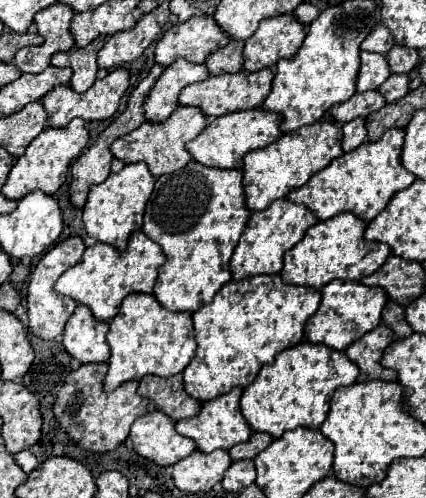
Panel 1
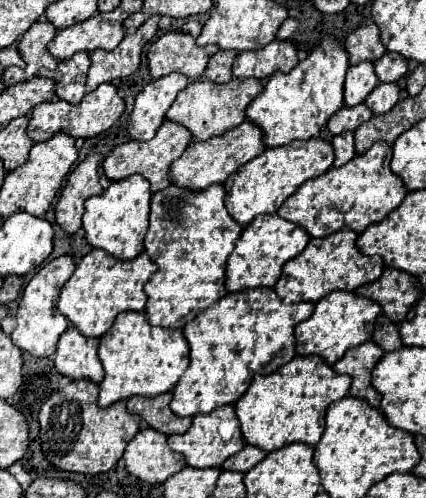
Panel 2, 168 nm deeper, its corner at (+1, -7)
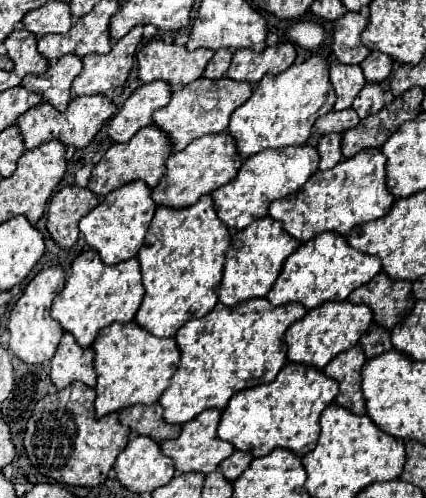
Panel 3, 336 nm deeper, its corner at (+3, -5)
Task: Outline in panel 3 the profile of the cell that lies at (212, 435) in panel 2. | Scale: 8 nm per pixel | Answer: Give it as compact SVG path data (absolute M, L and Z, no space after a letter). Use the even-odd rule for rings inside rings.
M206 409L204 413L200 413L196 419L184 423L182 433L178 439L164 439L160 443L160 449L164 455L174 459L174 465L178 471L186 473L186 471L200 471L200 473L210 473L216 471L220 461L224 461L226 457L230 457L234 453L234 445L226 443L218 437L216 427L220 423L222 411L220 409Z

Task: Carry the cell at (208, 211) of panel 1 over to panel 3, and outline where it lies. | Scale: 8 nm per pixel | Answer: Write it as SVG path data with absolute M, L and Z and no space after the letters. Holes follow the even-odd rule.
M210 195L200 197L196 205L184 209L158 207L138 253L146 293L134 321L156 337L174 337L186 321L204 317L212 311L218 303L224 253L228 245L228 227L216 217Z

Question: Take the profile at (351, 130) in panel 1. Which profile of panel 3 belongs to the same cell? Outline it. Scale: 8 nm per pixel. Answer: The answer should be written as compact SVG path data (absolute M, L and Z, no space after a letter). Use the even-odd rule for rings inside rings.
M328 133L318 143L320 153L320 169L332 169L336 163L342 161L342 135L340 133Z

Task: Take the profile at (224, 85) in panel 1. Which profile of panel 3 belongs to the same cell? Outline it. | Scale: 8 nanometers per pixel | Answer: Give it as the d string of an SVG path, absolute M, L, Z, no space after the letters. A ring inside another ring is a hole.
M200 77L192 81L190 85L178 87L172 93L172 101L160 111L156 111L152 119L164 133L170 135L174 143L174 151L182 151L188 143L192 143L198 137L204 137L208 133L226 131L230 123L230 115L234 113L236 107L246 103L250 95L252 95L252 85L246 81L232 81L228 77L212 81L212 79Z

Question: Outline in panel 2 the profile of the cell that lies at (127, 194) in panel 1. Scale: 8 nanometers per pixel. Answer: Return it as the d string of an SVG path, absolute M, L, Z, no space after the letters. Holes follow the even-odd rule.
M130 175L128 179L114 181L102 195L86 201L86 213L82 215L86 239L92 247L104 249L116 259L134 259L144 251L144 237L148 231L152 191L142 175Z

